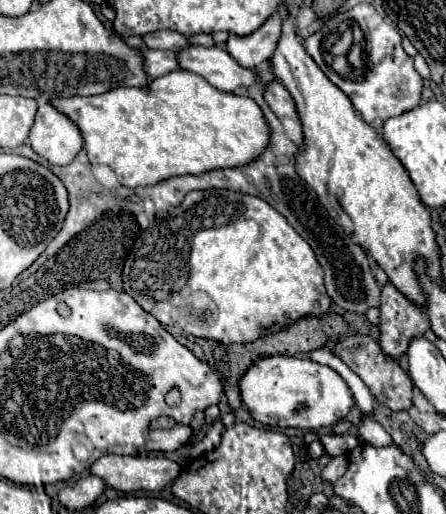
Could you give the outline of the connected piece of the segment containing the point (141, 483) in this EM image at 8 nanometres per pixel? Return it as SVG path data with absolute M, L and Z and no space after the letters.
M109 454L109 456L103 456L103 458L99 458L97 462L91 464L91 474L101 476L107 482L107 486L111 486L115 490L121 490L124 493L139 490L159 492L181 474L181 466L177 462L173 462L169 458L161 458L161 456L120 456Z

